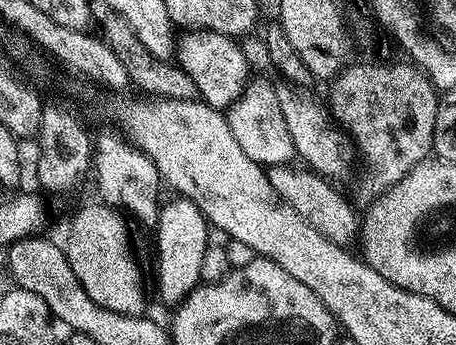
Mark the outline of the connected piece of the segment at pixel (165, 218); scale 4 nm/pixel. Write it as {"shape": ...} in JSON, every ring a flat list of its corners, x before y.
{"shape":[[177,195,160,206,155,232,157,232,157,293,166,301,170,307,176,307,184,301,188,293,192,293,198,285,202,284,201,272,203,271,203,251,207,251,207,247,211,243,211,226,205,220,203,211,199,211,199,207,195,207,195,203,188,201,186,197]]}

